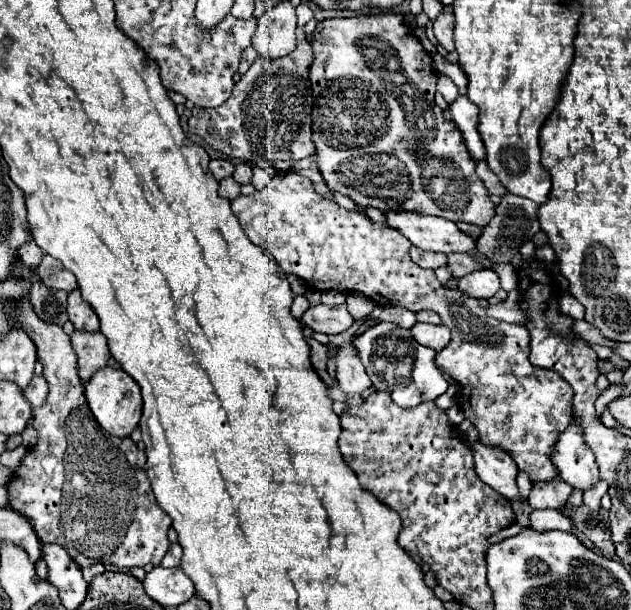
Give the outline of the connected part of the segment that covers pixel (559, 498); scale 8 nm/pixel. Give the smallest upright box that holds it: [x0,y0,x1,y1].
[527,477,573,509]

